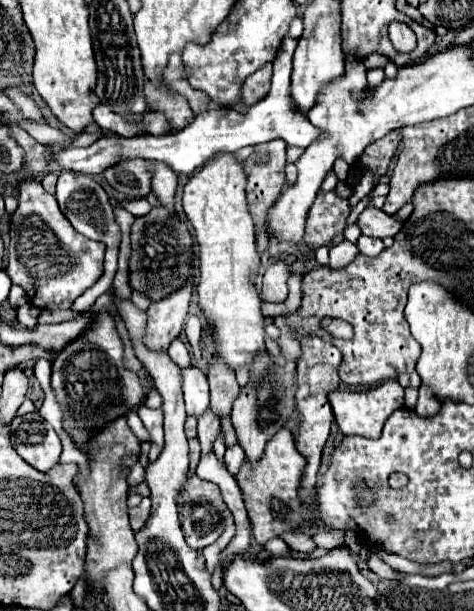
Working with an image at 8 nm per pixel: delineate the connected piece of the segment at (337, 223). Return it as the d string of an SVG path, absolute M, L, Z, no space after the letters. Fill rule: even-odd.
M322 192L316 196L312 208L308 210L306 236L302 244L312 248L328 244L336 234L340 234L346 226L346 218L350 214L350 204L346 198L338 198L334 192Z

